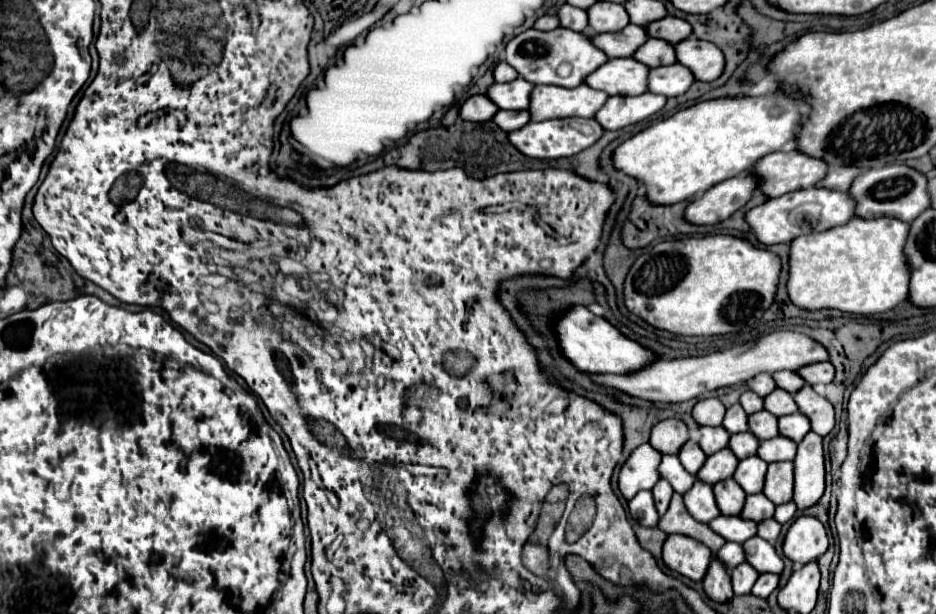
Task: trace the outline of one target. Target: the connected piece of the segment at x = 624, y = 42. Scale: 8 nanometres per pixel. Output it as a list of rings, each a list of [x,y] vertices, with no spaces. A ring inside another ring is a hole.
[[[628,24],[620,32],[612,32],[612,34],[594,34],[594,42],[598,42],[602,50],[606,50],[608,58],[628,58],[646,40],[648,40],[646,28],[638,24]]]

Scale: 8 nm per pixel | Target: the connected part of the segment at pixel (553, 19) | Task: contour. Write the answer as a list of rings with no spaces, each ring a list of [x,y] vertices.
[[[544,14],[534,24],[534,28],[538,28],[538,30],[554,30],[558,26],[560,26],[560,18],[556,14]]]

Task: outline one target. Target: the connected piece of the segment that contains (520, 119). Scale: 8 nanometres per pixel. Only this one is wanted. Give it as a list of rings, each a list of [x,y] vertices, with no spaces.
[[[498,110],[494,122],[502,126],[506,132],[514,132],[530,122],[530,112],[528,110]]]

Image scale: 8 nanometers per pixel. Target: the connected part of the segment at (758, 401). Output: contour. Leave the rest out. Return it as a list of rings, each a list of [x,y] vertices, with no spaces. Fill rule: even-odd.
[[[746,390],[746,392],[742,394],[742,398],[740,398],[740,404],[742,404],[742,408],[744,408],[748,414],[754,414],[754,412],[758,412],[758,410],[764,408],[764,398],[758,396],[758,394],[752,392],[752,390]]]

